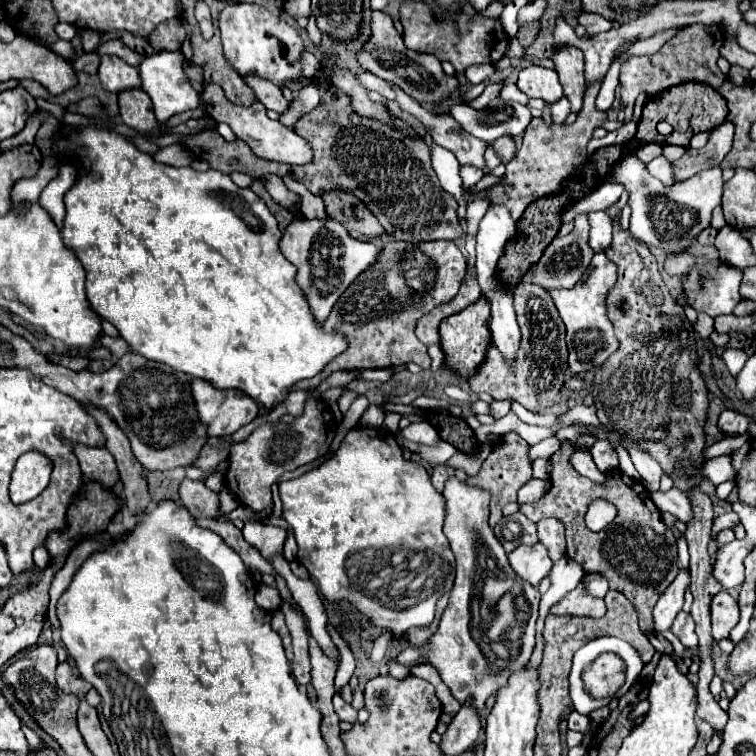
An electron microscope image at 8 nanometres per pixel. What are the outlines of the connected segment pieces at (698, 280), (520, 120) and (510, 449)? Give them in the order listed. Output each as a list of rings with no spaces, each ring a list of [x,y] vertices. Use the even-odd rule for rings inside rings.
[[[714,259],[714,261],[708,261],[708,263],[702,263],[702,265],[694,265],[688,273],[682,275],[680,283],[682,283],[682,295],[678,299],[680,305],[684,305],[684,285],[688,285],[686,289],[686,299],[690,303],[690,307],[694,311],[700,311],[700,313],[706,313],[710,317],[718,317],[718,315],[724,315],[724,313],[732,313],[732,309],[742,301],[742,295],[740,295],[740,283],[742,283],[742,269],[734,267],[734,265],[728,265],[720,259]]]
[[[494,99],[484,109],[474,109],[464,103],[454,103],[448,109],[450,117],[456,119],[456,123],[468,131],[470,135],[492,143],[504,135],[520,135],[528,127],[532,115],[526,105]]]
[[[514,431],[506,433],[500,437],[498,443],[492,445],[492,453],[488,455],[488,459],[484,461],[482,469],[478,471],[478,475],[468,477],[466,483],[484,487],[492,493],[492,503],[490,503],[490,523],[498,523],[502,517],[502,507],[506,503],[516,501],[516,493],[518,489],[528,483],[532,479],[532,463],[528,459],[528,443]]]

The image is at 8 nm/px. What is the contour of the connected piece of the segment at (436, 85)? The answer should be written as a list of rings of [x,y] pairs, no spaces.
[[[374,11],[372,21],[370,21],[370,31],[372,33],[370,33],[368,43],[356,55],[356,59],[364,71],[370,71],[370,73],[378,75],[380,79],[400,87],[414,101],[424,103],[424,105],[440,103],[442,97],[446,97],[448,93],[458,89],[458,79],[450,77],[442,71],[438,57],[428,55],[428,53],[420,53],[420,51],[412,51],[404,45],[402,35],[392,25],[390,15],[382,13],[382,11]]]

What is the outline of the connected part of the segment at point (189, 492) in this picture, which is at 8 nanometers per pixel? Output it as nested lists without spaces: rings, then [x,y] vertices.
[[[184,479],[180,483],[180,499],[184,503],[184,507],[188,509],[188,513],[192,517],[208,517],[208,519],[216,519],[220,515],[218,511],[218,495],[214,491],[210,491],[204,481],[192,481],[192,479]]]

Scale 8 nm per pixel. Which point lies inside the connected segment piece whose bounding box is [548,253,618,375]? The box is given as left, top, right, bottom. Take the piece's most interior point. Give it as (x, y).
(590, 338)

